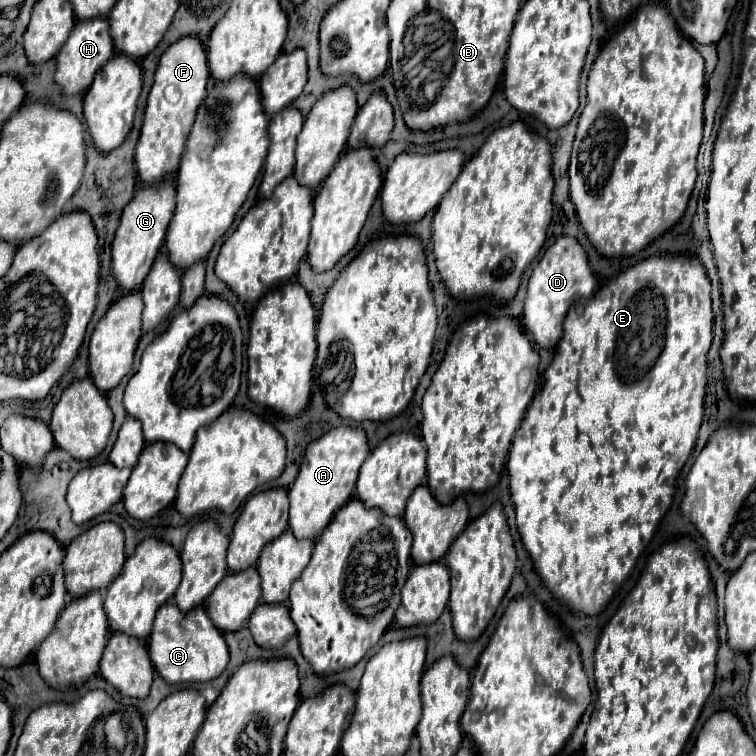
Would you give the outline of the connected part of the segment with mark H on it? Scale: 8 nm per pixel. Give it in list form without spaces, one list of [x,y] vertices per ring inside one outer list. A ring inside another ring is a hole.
[[[105,17],[85,19],[77,21],[71,37],[63,45],[63,49],[57,55],[57,71],[55,71],[55,83],[61,87],[61,93],[65,97],[83,93],[93,83],[95,73],[113,57],[113,41],[109,35],[109,23]]]

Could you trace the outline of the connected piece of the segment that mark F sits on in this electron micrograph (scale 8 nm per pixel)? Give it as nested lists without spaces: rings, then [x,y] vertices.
[[[179,39],[161,55],[159,67],[155,71],[155,81],[147,99],[141,137],[135,149],[135,167],[141,183],[157,185],[173,177],[173,173],[177,171],[185,151],[187,135],[191,133],[191,127],[195,123],[197,109],[207,93],[207,79],[207,55],[199,39]]]

